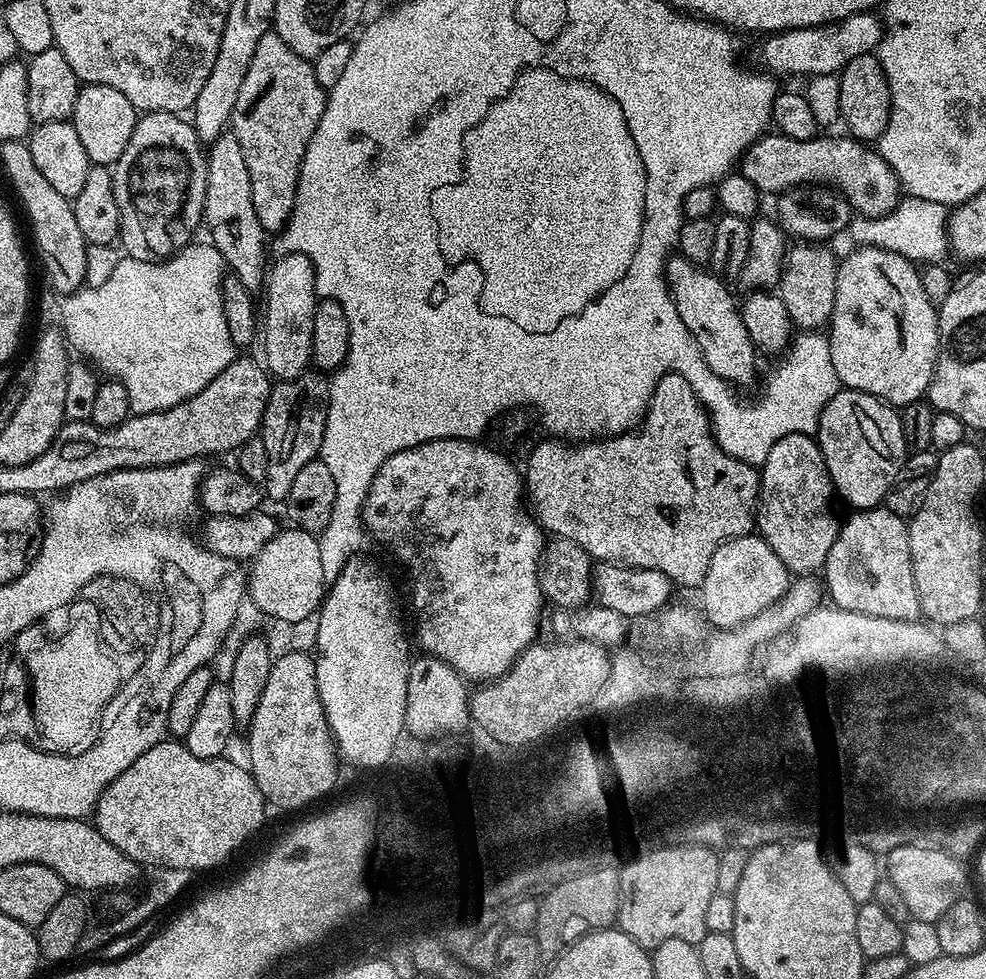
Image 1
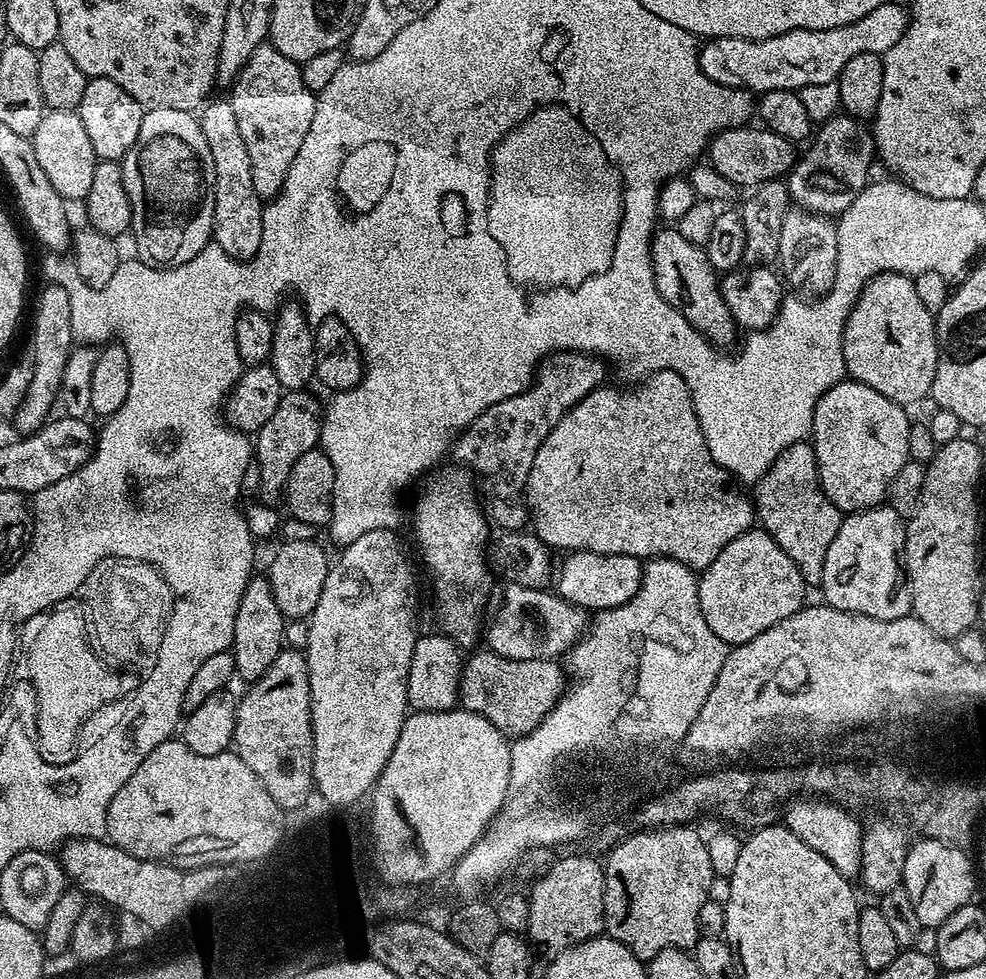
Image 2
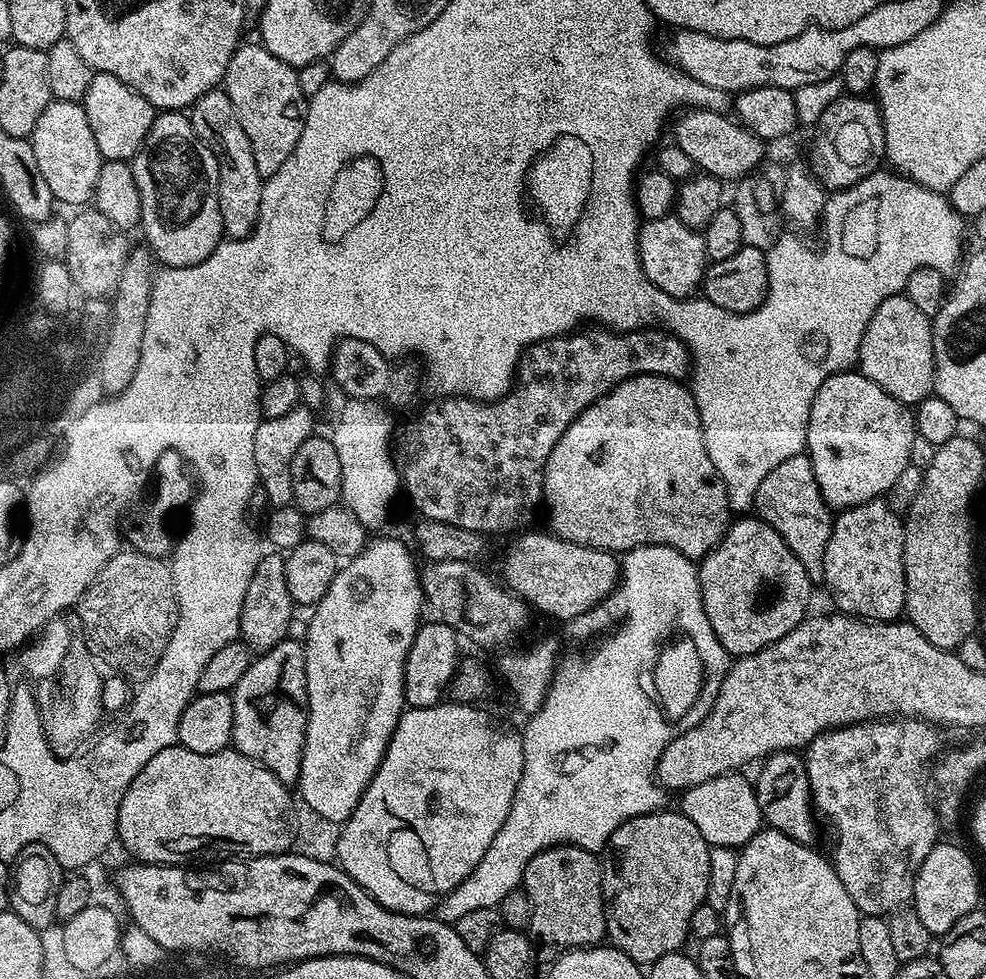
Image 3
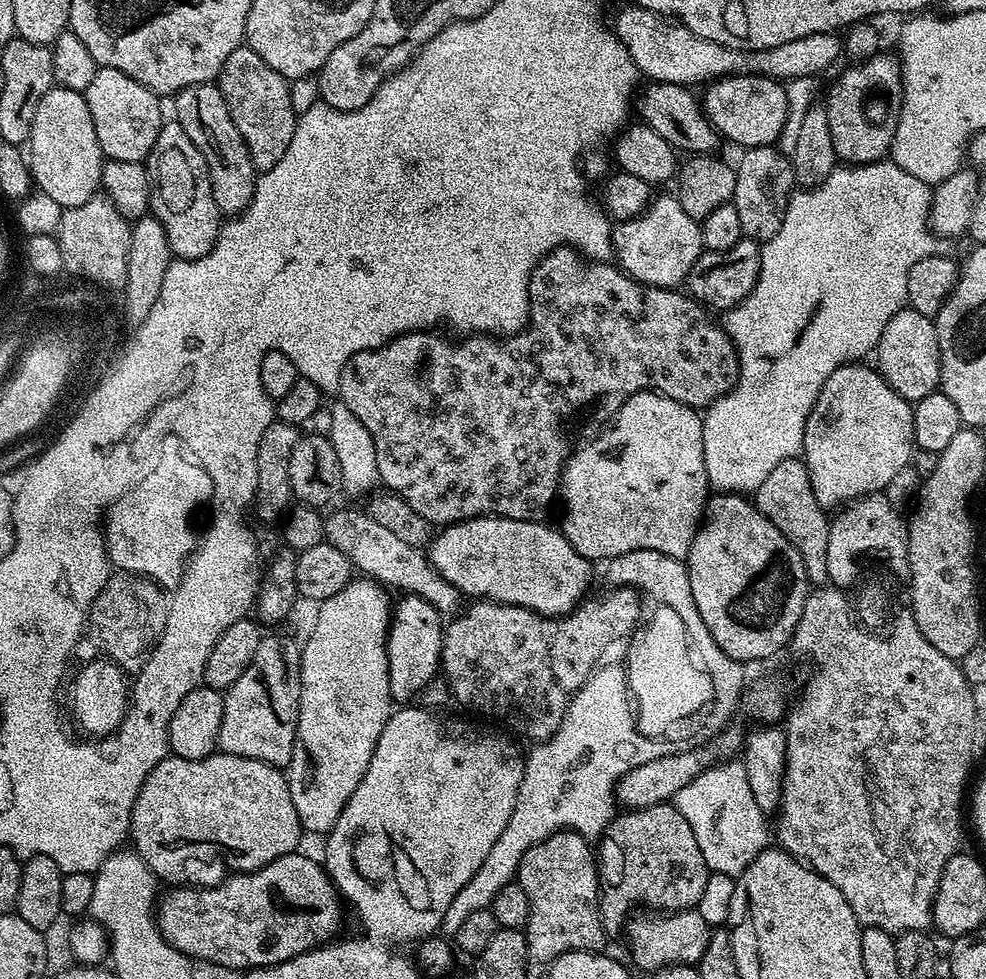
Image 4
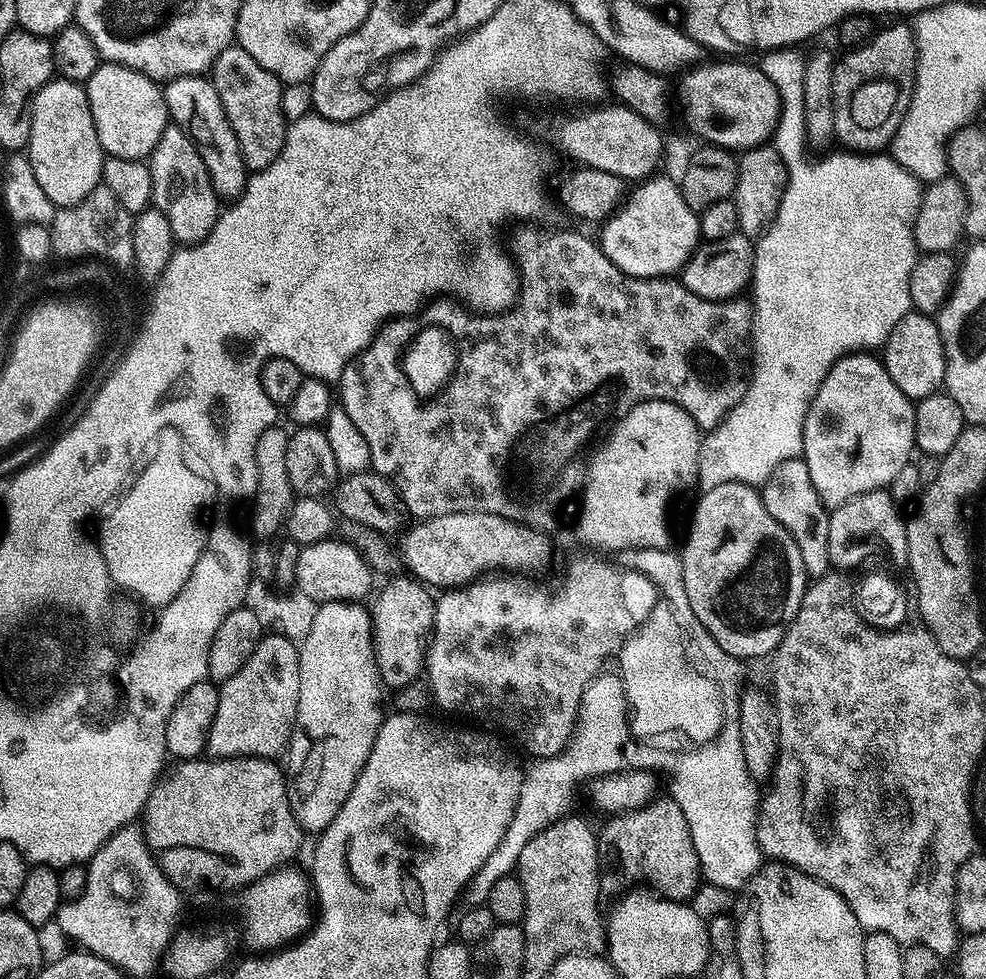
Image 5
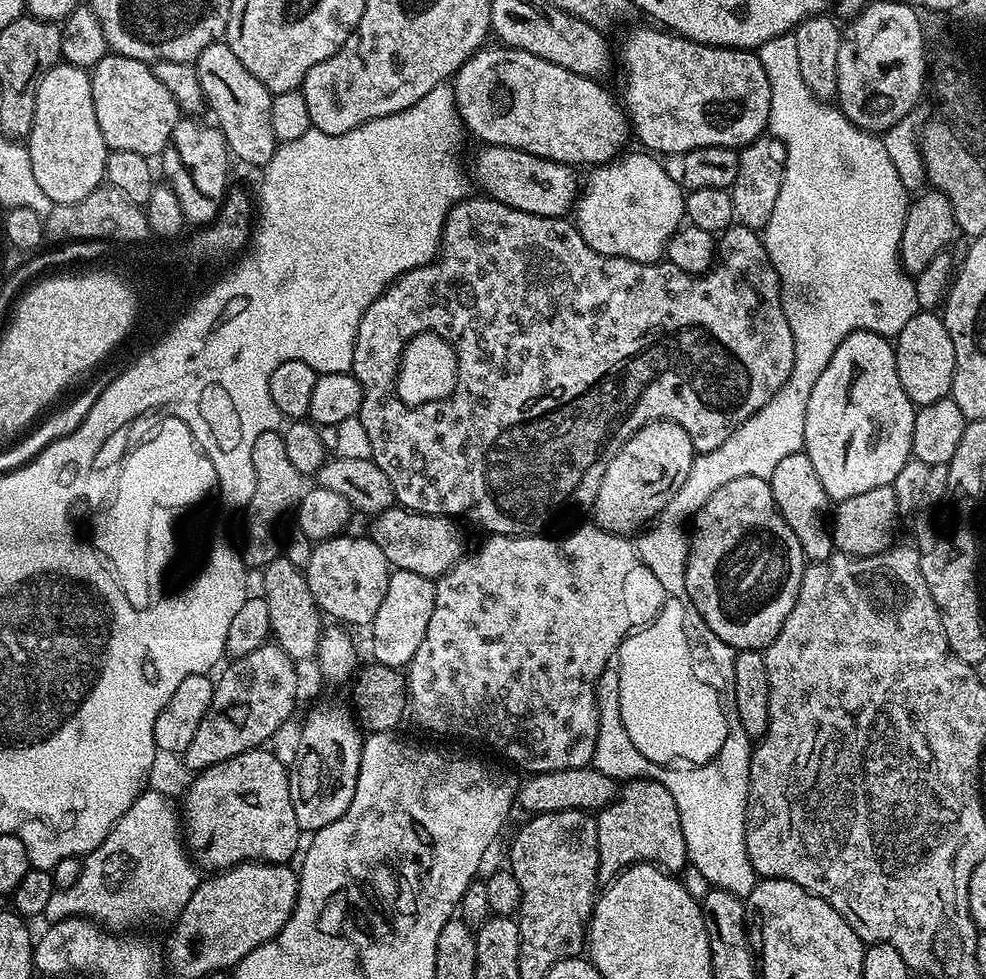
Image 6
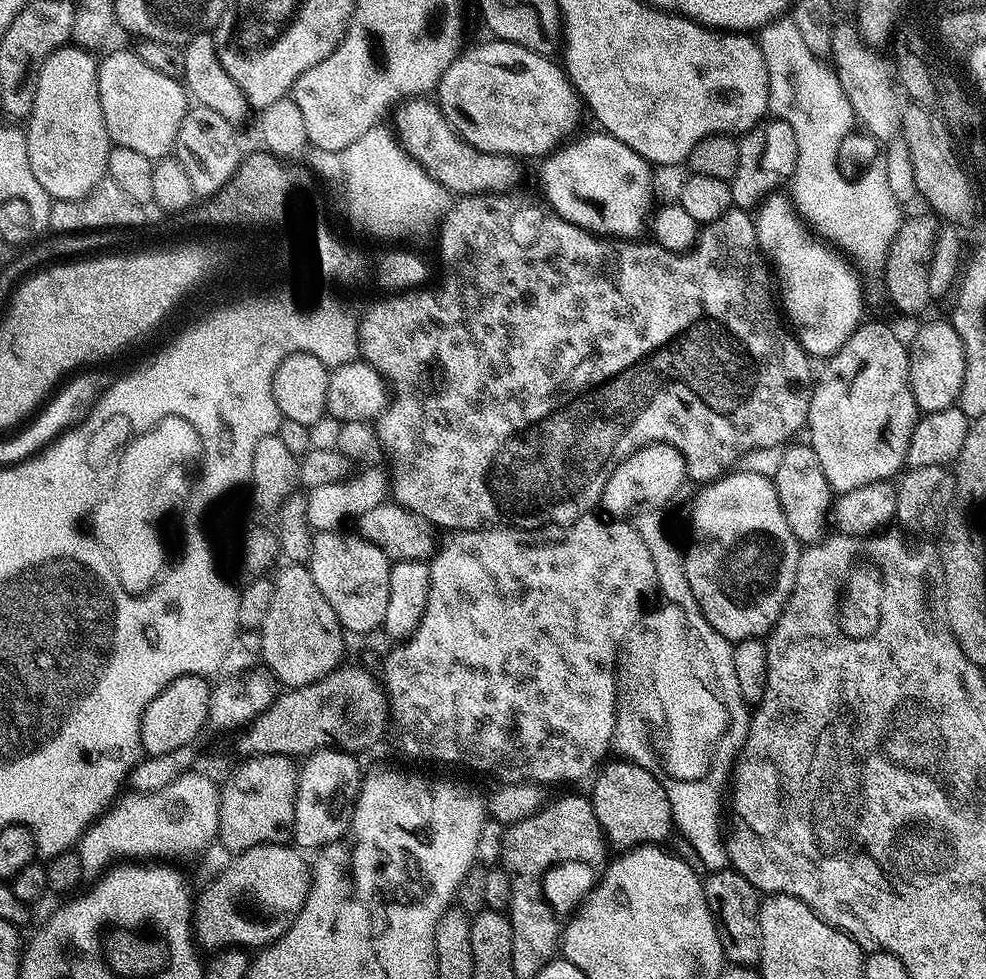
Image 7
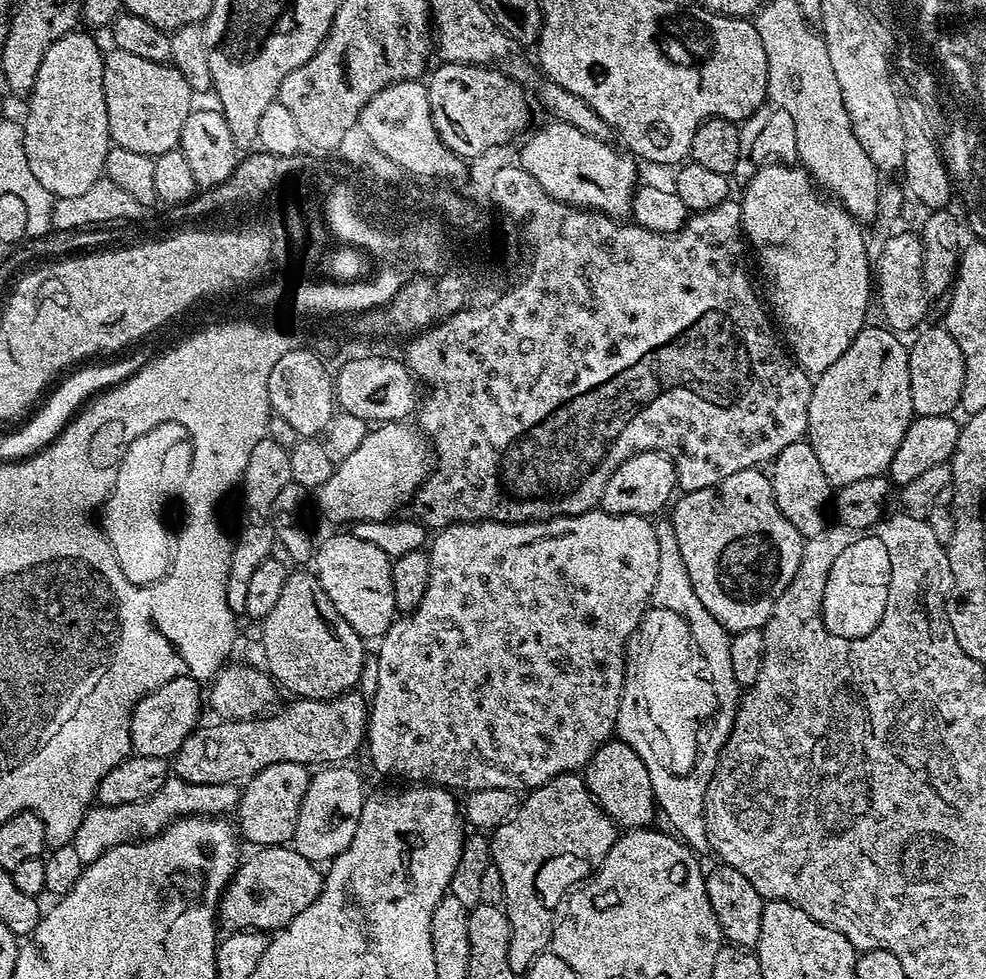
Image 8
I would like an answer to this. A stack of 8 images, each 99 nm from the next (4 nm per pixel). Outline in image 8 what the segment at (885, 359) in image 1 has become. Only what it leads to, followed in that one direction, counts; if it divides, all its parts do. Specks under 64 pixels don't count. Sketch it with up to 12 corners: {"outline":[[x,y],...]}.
{"outline":[[947,327],[908,348],[912,410],[960,408],[964,355]]}

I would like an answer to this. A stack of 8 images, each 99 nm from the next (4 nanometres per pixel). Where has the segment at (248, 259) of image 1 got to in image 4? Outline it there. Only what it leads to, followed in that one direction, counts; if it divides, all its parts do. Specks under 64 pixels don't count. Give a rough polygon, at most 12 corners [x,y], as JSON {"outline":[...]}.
{"outline":[[215,83],[176,93],[225,217],[250,206],[257,171]]}

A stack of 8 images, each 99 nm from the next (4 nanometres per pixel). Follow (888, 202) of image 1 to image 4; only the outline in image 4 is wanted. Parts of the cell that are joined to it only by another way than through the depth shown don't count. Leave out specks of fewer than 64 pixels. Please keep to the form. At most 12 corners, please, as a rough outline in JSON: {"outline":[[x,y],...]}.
{"outline":[[648,82],[639,119],[684,154],[722,144],[683,84]]}

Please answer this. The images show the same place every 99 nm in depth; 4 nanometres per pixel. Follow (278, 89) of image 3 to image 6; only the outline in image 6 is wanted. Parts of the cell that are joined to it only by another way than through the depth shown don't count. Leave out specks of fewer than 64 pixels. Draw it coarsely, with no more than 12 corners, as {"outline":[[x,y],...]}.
{"outline":[[223,42],[194,61],[229,153],[263,166],[277,150],[273,93]]}

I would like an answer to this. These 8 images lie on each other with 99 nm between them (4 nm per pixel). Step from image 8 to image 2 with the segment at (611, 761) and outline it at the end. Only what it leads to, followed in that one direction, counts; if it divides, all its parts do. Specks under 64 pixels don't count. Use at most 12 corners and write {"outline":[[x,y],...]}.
{"outline":[[692,826],[606,852],[604,932],[695,949],[714,873]]}

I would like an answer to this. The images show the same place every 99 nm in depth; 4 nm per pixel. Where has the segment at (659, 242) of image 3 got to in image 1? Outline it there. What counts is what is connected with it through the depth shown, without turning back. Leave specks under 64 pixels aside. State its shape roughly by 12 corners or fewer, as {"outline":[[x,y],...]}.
{"outline":[[667,261],[672,301],[706,366],[733,386],[758,349],[715,271]]}

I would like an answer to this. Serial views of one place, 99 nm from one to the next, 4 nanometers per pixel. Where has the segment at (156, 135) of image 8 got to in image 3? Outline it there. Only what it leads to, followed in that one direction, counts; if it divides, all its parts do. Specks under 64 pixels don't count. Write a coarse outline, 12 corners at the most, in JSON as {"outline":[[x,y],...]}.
{"outline":[[97,72],[83,98],[104,160],[131,161],[158,112]]}

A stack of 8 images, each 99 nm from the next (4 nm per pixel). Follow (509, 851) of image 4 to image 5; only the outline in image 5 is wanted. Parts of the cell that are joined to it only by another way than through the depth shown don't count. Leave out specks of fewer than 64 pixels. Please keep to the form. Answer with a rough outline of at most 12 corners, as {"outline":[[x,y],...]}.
{"outline":[[619,675],[582,694],[574,739],[523,773],[494,854],[468,904],[513,875],[526,842],[569,815],[576,780],[653,769],[628,744]]}

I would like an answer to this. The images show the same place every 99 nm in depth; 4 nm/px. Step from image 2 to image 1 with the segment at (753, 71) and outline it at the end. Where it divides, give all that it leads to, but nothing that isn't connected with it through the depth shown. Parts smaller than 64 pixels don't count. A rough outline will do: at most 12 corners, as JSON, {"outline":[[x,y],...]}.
{"outline":[[875,11],[765,39],[777,77],[834,76],[879,49]]}

